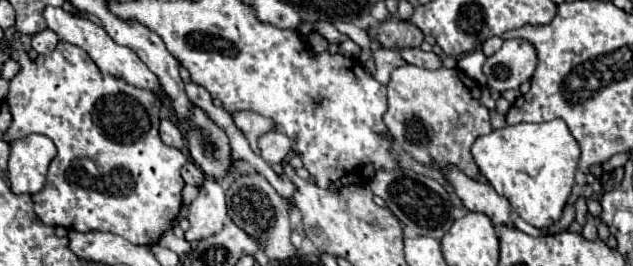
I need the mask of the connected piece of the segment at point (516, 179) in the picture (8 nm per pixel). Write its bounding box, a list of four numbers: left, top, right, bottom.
[471,119,579,229]

